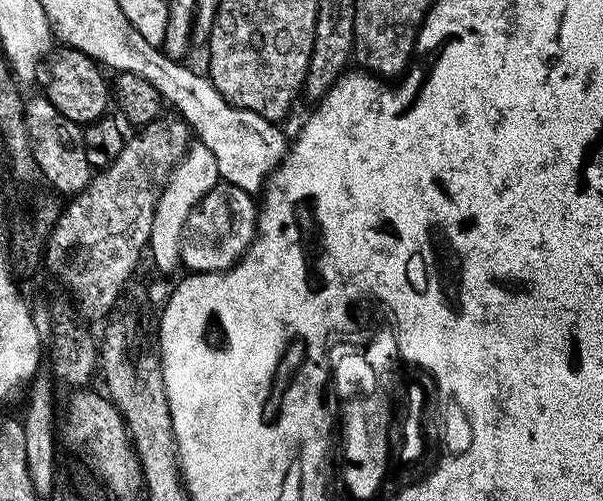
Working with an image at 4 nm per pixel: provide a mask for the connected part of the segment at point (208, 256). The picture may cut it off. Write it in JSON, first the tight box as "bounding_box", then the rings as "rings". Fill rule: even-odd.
{"bounding_box":[180,181,258,274],"rings":[[[221,181],[190,212],[180,241],[180,261],[183,269],[197,274],[209,274],[230,269],[248,250],[256,236],[258,202],[253,195]]]}

